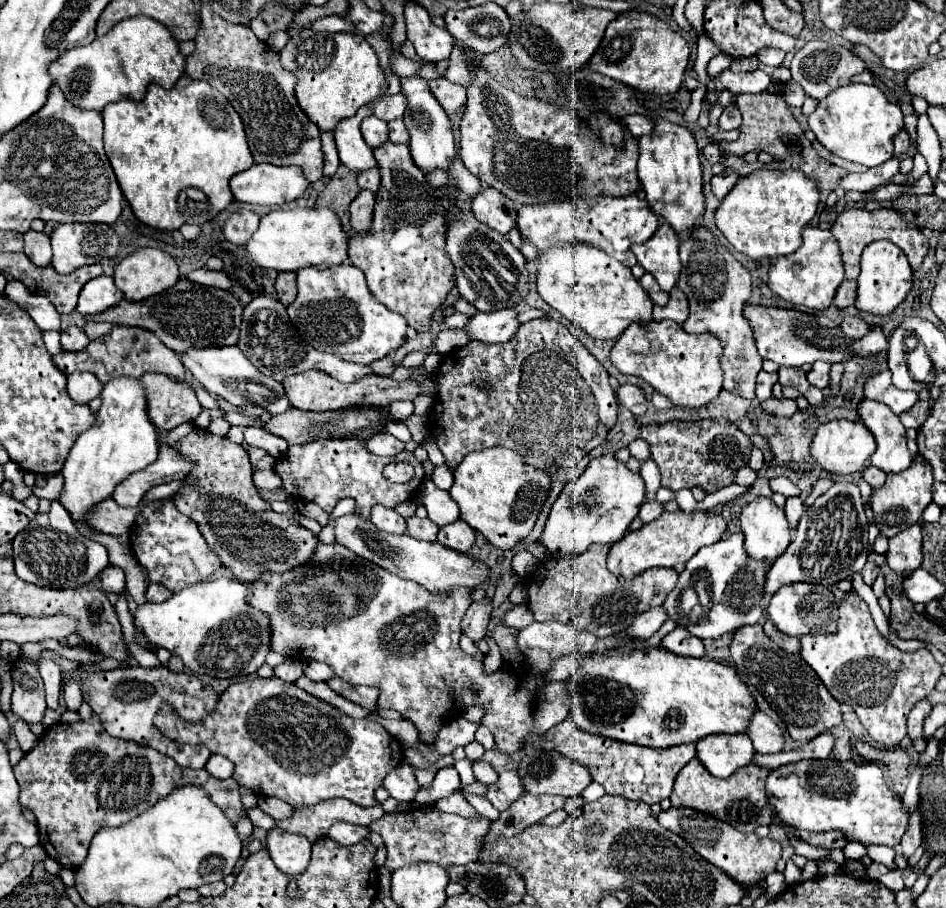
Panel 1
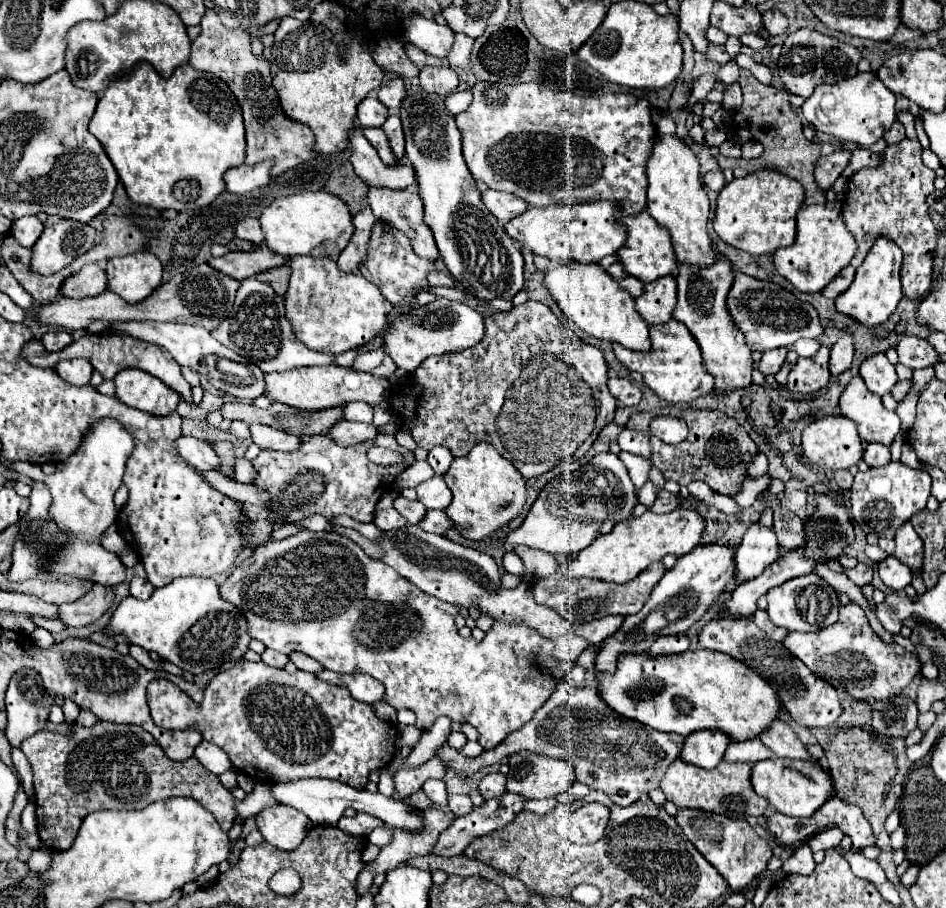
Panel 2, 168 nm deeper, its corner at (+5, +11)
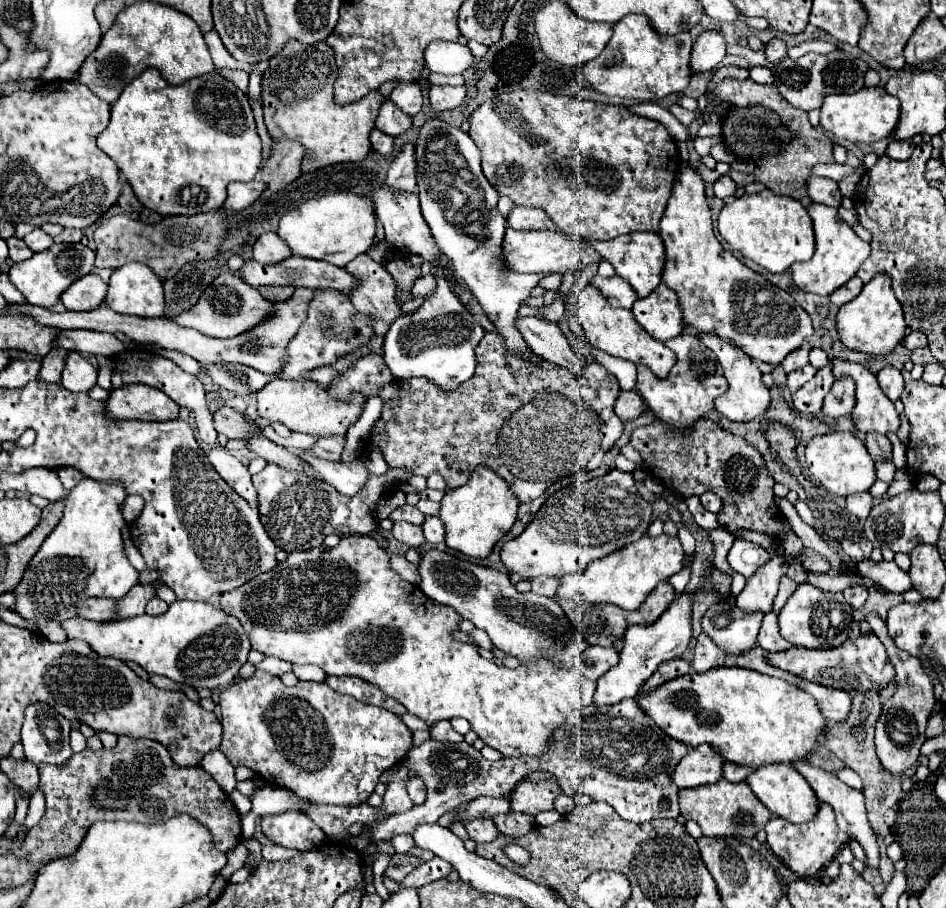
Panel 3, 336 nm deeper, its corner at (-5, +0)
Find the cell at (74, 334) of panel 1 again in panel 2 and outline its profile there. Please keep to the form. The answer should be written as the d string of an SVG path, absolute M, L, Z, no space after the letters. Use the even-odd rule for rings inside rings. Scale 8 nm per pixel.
M52 330L42 336L42 344L46 346L48 352L58 352L66 348L70 342L72 342L72 334L66 330Z

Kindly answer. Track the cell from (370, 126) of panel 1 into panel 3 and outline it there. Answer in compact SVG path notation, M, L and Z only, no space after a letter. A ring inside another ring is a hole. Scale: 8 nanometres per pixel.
M386 99L380 107L380 115L376 119L376 129L396 137L400 133L406 133L412 127L412 117L404 115L390 99Z

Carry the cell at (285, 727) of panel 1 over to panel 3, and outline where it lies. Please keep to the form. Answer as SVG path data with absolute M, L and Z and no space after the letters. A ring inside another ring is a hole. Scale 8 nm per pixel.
M256 671L254 677L250 679L242 679L240 683L236 685L230 685L228 689L224 689L220 693L220 707L222 707L222 727L224 727L224 733L222 733L222 745L220 745L220 751L228 757L228 761L234 765L234 767L250 767L254 773L258 773L266 783L270 785L276 785L276 787L286 787L290 789L292 793L296 793L300 799L308 799L312 803L320 803L320 805L360 805L364 803L372 793L374 793L374 787L380 779L380 775L384 771L388 771L390 767L402 763L404 755L408 753L410 745L412 745L412 731L402 723L402 719L394 713L390 713L388 709L382 709L382 707L374 707L374 705L366 705L362 701L356 701L354 697L348 697L348 695L340 695L336 691L332 691L326 683L298 683L294 687L286 687L280 677L274 677L274 675L268 675L264 671Z

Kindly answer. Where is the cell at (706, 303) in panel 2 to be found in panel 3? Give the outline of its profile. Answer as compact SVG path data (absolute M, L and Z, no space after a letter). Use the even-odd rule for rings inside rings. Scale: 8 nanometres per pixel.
M698 333L698 337L702 339L702 343L712 349L718 355L718 361L724 369L724 377L728 381L728 391L724 395L720 395L714 403L716 403L716 411L722 413L726 419L730 421L752 421L756 417L760 417L762 413L766 413L766 409L770 407L770 391L768 387L762 383L762 373L756 367L756 363L740 349L736 349L730 343L724 343L722 339L718 339L716 335L706 335L706 333Z

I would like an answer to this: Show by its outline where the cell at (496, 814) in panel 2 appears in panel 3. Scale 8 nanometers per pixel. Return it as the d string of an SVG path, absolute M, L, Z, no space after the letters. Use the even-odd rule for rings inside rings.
M434 857L434 859L426 861L426 863L422 863L420 867L412 869L412 871L404 877L404 881L398 883L398 889L406 889L406 887L418 889L418 887L422 887L422 885L426 885L426 883L430 883L430 881L436 881L436 879L446 877L446 875L450 873L450 869L452 869L450 863L446 863L444 859Z

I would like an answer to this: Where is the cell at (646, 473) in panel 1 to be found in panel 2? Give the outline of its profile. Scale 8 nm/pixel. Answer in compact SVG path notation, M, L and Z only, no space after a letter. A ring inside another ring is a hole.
M646 480L646 484L638 490L638 500L644 504L644 506L652 506L656 498L656 486L652 484L652 480Z

